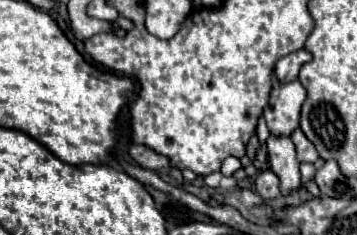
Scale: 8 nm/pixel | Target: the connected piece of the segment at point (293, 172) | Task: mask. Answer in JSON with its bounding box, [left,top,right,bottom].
[266,135,300,195]

